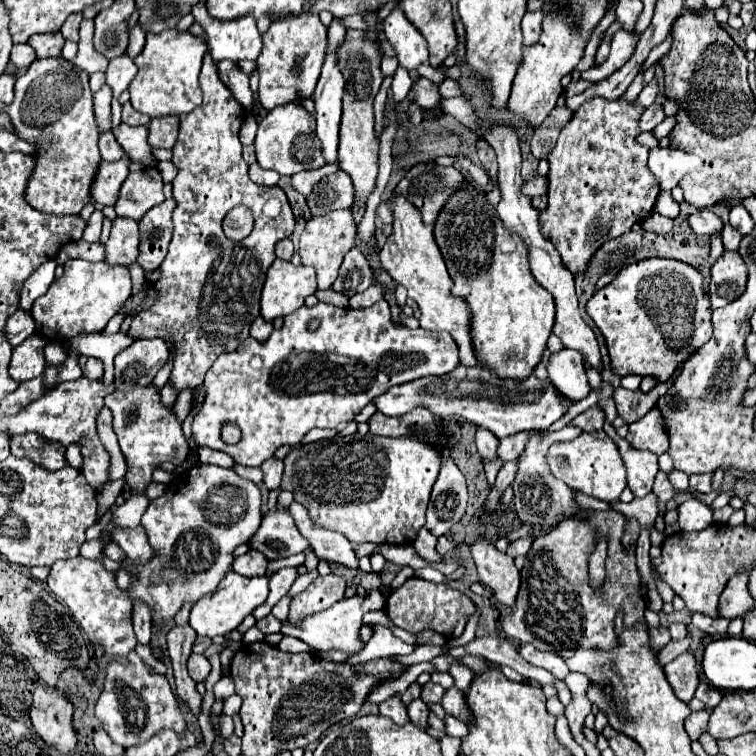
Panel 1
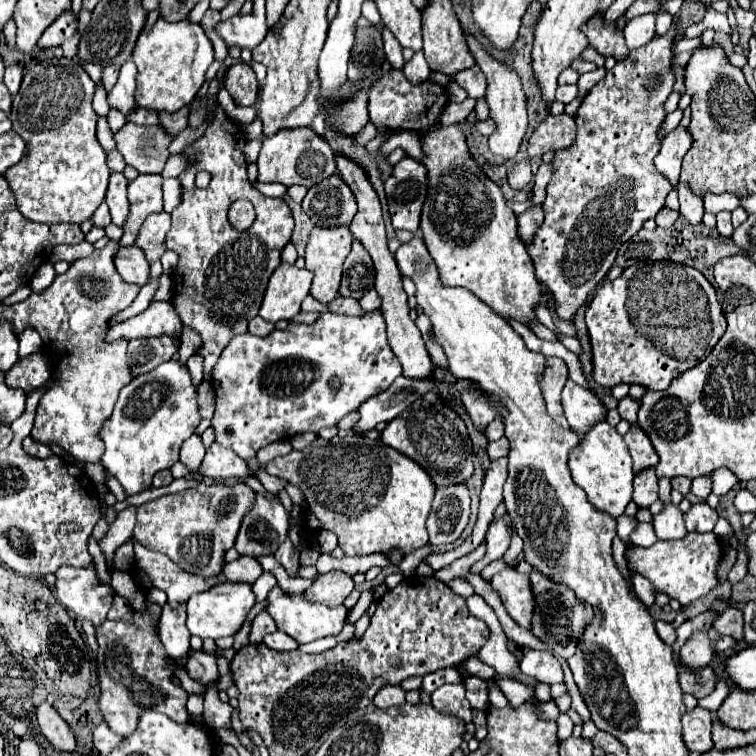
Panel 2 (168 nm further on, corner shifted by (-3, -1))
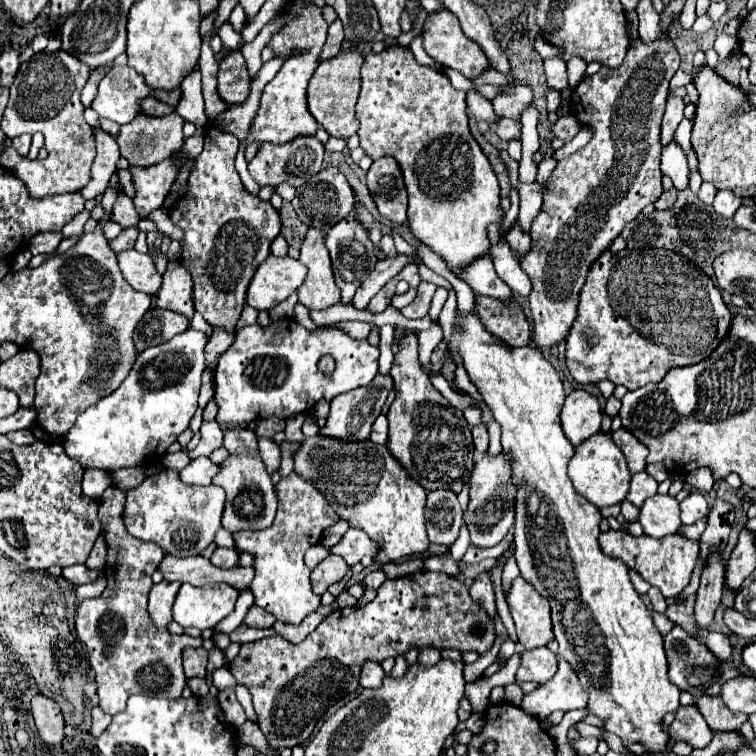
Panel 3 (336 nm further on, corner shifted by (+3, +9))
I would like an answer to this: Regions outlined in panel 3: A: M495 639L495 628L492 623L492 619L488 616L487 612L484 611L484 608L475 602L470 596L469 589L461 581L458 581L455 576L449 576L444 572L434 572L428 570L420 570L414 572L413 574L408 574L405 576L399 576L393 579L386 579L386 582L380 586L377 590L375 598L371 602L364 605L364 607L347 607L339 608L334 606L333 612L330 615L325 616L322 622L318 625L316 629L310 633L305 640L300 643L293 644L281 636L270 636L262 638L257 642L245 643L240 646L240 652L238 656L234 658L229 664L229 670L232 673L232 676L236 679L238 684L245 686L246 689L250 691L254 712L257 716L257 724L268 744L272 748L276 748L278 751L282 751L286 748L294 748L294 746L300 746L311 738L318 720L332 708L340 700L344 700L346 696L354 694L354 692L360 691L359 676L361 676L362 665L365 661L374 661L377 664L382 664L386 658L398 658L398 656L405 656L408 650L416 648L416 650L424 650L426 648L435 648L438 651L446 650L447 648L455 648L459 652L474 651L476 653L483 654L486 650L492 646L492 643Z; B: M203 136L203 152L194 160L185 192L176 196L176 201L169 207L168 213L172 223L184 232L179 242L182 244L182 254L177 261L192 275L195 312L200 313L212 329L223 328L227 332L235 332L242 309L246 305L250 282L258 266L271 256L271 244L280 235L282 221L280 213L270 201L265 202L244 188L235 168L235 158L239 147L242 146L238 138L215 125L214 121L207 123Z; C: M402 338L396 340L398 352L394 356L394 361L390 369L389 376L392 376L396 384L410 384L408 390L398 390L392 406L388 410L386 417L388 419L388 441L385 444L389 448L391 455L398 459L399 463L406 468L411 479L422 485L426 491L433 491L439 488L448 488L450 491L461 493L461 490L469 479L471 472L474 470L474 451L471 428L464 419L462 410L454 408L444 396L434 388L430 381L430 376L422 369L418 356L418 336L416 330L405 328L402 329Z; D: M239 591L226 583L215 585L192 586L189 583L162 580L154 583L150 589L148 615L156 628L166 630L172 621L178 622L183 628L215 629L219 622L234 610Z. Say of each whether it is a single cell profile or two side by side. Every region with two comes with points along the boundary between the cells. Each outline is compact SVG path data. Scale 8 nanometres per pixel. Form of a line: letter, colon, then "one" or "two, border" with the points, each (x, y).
A: one
B: one
C: one
D: two, border (181, 583), (175, 594), (171, 609), (173, 620)

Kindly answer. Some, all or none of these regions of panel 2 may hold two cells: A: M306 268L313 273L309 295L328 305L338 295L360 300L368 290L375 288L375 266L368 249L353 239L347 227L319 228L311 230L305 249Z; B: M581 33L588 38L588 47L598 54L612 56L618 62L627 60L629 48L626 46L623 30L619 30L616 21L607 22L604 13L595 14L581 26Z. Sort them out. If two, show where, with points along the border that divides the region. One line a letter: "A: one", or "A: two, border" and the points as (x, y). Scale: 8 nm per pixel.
A: two, border (353, 239), (342, 263), (339, 294)
B: one

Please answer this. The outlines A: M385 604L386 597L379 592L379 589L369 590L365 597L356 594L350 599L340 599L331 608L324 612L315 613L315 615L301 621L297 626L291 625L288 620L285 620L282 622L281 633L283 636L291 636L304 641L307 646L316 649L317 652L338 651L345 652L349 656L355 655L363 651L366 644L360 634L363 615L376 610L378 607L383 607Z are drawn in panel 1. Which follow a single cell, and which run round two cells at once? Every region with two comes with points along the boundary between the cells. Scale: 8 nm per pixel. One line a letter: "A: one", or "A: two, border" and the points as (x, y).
A: one

